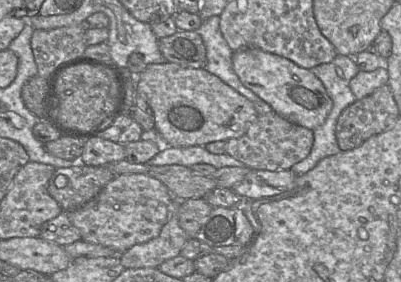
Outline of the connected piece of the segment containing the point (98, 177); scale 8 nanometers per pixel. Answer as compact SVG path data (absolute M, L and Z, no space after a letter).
M108 166L55 168L48 183L48 193L62 210L74 211L95 198L114 177Z

